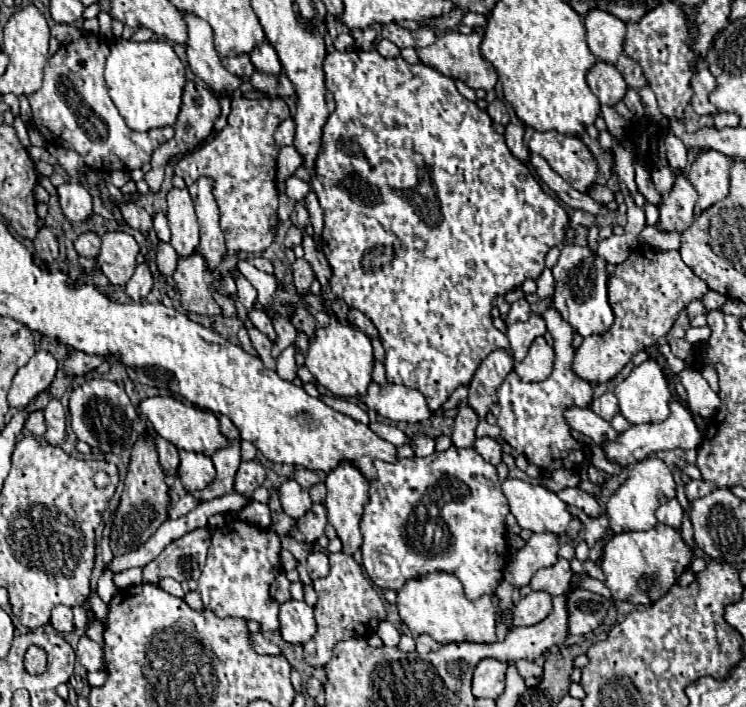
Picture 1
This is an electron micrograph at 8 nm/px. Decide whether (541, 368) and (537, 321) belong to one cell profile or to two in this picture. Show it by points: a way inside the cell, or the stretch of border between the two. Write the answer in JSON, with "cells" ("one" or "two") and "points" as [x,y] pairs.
{"cells":"two","points":[[518,365],[523,361],[523,358],[525,358],[526,353],[529,351],[531,344],[535,341],[535,338],[538,338],[539,336],[544,336]]}

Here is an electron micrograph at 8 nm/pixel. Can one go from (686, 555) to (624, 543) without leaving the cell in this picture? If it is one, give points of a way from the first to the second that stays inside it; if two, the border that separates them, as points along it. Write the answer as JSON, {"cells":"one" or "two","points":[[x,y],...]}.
{"cells":"one","points":[[661,556],[645,567]]}

